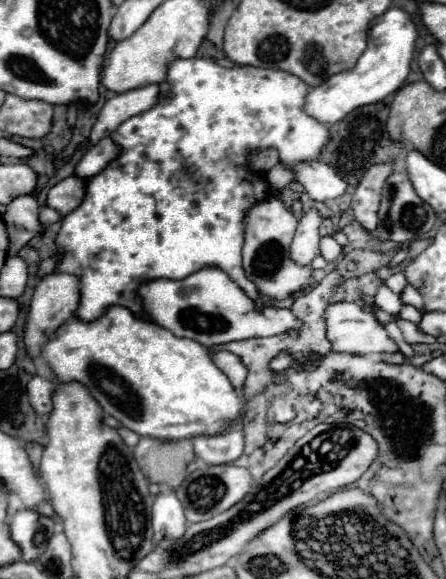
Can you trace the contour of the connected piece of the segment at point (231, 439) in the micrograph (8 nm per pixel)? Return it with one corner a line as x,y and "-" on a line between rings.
243,422
233,424
225,436
213,436
213,438
199,436
193,438
191,442
195,456
209,466
233,462
243,452

